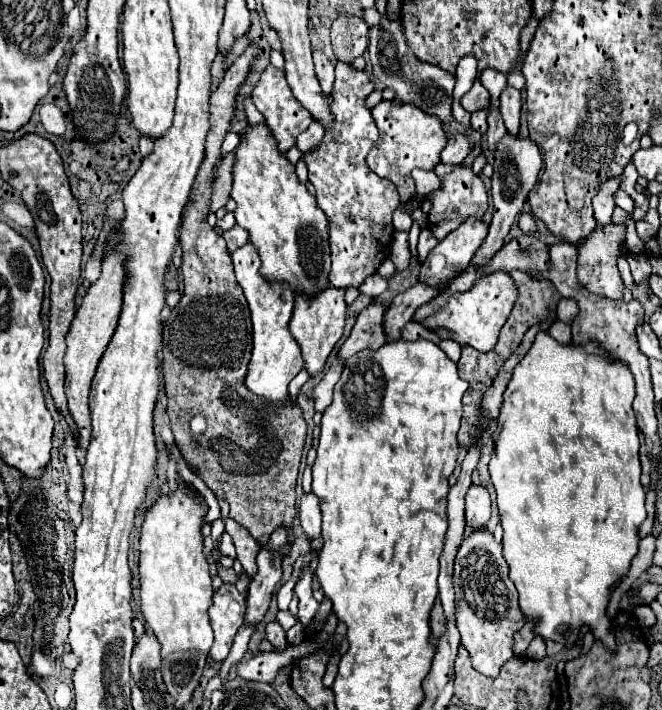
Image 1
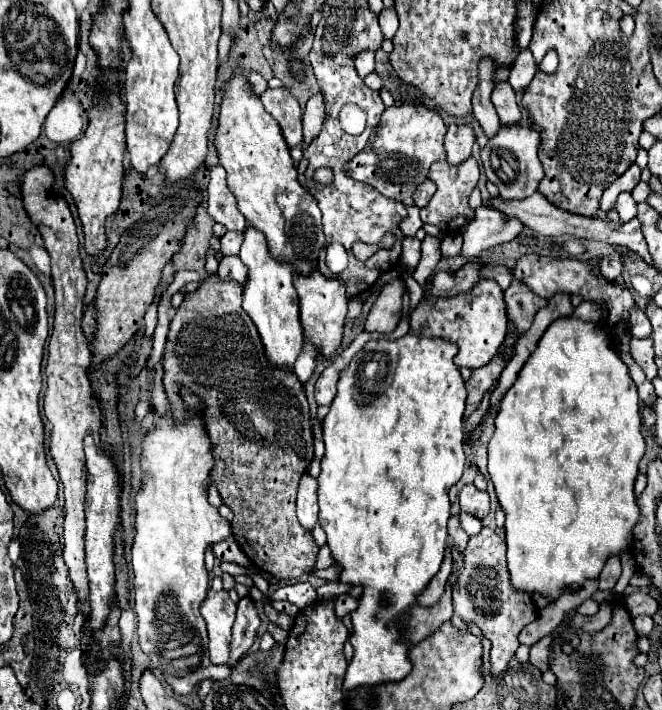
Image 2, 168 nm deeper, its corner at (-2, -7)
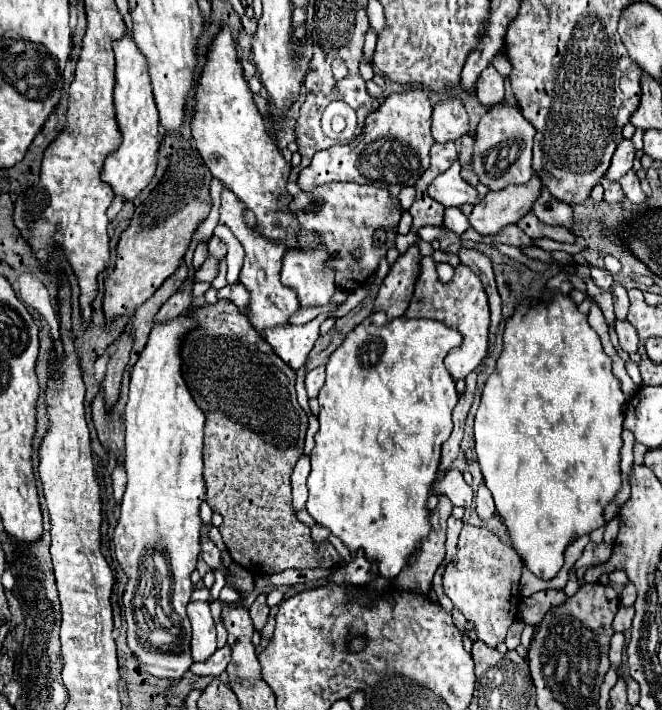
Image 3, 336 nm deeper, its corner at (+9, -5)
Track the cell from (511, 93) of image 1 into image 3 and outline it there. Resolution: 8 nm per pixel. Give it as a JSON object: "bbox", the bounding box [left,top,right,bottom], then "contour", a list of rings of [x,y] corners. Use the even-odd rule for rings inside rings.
{"bbox":[476,65,505,108],"contour":[[[489,65],[481,75],[476,85],[476,96],[483,105],[492,108],[505,101],[505,89],[503,89],[503,77],[495,71],[493,65]]]}

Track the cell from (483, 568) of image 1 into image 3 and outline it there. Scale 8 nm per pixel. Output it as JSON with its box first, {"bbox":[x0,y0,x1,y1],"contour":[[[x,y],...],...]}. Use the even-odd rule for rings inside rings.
{"bbox":[443,523,523,649],"contour":[[[469,523],[463,525],[457,555],[443,573],[443,589],[453,605],[463,613],[463,617],[475,625],[477,639],[481,639],[487,647],[495,649],[499,643],[503,643],[507,629],[519,617],[521,569],[523,561],[511,545],[501,543],[499,537],[489,529]]]}

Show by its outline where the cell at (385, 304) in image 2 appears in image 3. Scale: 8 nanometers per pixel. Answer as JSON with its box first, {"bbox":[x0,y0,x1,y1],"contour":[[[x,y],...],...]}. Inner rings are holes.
{"bbox":[373,245,419,319],"contour":[[[413,245],[407,253],[399,255],[399,259],[391,265],[389,275],[383,279],[379,293],[373,301],[373,313],[385,313],[389,315],[391,311],[391,319],[397,319],[405,313],[411,295],[413,295],[413,285],[419,273],[419,249],[417,245]]]}

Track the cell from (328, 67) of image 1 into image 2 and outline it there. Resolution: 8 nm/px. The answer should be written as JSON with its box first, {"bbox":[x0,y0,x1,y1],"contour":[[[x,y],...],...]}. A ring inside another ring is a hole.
{"bbox":[304,93,324,145],"contour":[[[322,93],[314,95],[308,105],[306,105],[306,111],[304,111],[304,143],[310,145],[310,141],[320,133],[322,129],[322,123],[324,123],[324,99],[322,99]]]}

